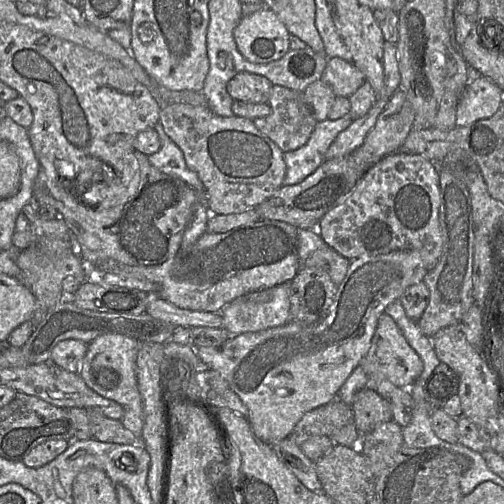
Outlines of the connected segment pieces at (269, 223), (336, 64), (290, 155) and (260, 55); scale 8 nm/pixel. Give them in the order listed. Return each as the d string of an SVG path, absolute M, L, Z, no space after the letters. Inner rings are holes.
M268 219L224 233L205 232L192 245L182 244L174 257L160 265L137 269L114 259L97 263L101 272L140 273L160 286L160 297L178 307L217 313L242 296L288 284L301 267L297 227Z
M328 58L322 78L336 97L349 98L366 81L364 74L352 62L341 58Z
M351 114L337 120L318 121L308 142L294 151L284 152L286 173L283 185L294 185L312 174L325 160L336 137L353 121Z
M269 7L243 17L234 30L239 52L256 64L281 59L290 50L290 35Z

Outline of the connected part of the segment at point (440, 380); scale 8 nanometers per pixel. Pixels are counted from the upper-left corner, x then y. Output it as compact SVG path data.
M440 362L426 380L424 390L432 409L442 407L450 397L458 395L459 380L449 366Z

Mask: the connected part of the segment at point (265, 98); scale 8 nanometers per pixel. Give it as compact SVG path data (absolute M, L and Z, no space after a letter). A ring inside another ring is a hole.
M238 72L227 84L227 91L234 100L247 103L268 103L273 84L266 77Z

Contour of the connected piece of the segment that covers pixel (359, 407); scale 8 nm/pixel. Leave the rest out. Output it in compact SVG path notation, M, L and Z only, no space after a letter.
M368 387L355 394L351 408L360 439L380 424L393 421L389 401Z

